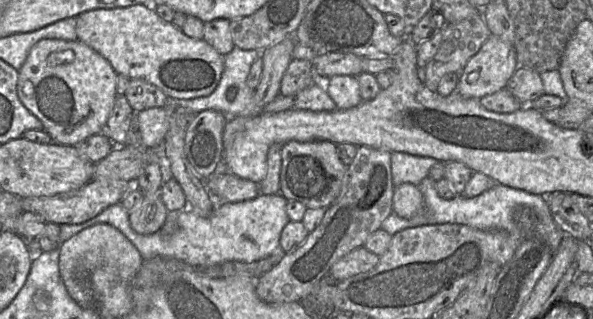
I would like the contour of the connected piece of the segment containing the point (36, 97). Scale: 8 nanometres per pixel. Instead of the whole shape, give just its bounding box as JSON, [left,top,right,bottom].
[17,39,117,146]

